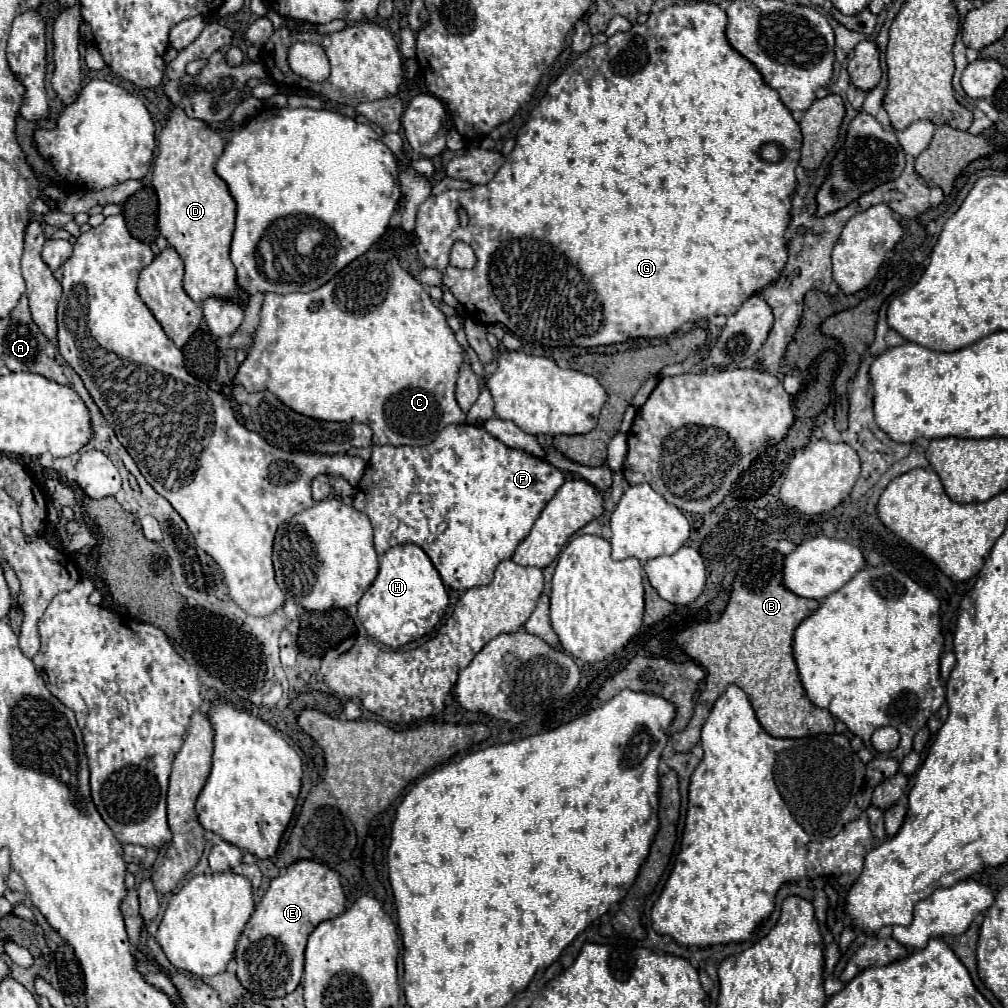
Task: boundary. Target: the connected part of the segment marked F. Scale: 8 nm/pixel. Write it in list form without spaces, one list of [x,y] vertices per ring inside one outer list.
[[[448,425],[442,429],[442,433],[438,435],[436,441],[432,441],[430,445],[424,445],[424,447],[410,447],[410,445],[400,445],[400,447],[394,447],[394,445],[382,445],[382,447],[374,447],[372,451],[372,459],[368,461],[366,465],[366,471],[364,471],[364,477],[362,481],[358,483],[358,493],[354,497],[354,507],[362,513],[366,513],[372,521],[372,527],[374,527],[374,545],[376,545],[376,553],[382,555],[386,553],[390,547],[394,545],[402,545],[402,543],[416,543],[418,547],[424,549],[424,553],[430,557],[430,561],[434,563],[434,567],[438,569],[442,581],[446,587],[450,589],[472,589],[472,587],[482,587],[482,585],[488,585],[494,577],[494,569],[500,561],[504,559],[510,559],[514,549],[522,543],[522,539],[526,539],[526,535],[530,533],[534,521],[540,517],[542,509],[546,507],[546,503],[554,497],[554,493],[562,487],[564,483],[564,475],[560,469],[556,469],[554,465],[550,465],[548,461],[544,459],[534,459],[532,455],[524,453],[524,451],[518,451],[518,449],[512,449],[512,447],[506,447],[502,441],[494,439],[484,427],[480,425]]]

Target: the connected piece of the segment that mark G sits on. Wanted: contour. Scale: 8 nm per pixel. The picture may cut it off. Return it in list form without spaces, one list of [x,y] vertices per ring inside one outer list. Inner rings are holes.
[[[698,1],[672,5],[658,13],[650,13],[644,25],[634,25],[626,33],[616,33],[604,45],[594,45],[548,87],[548,105],[542,111],[531,111],[530,119],[518,131],[514,151],[506,157],[490,183],[474,185],[468,191],[444,191],[436,197],[430,195],[418,207],[418,259],[424,267],[442,273],[444,285],[466,309],[470,319],[484,325],[500,323],[516,337],[534,343],[540,341],[546,347],[596,347],[641,337],[667,338],[686,321],[700,321],[712,315],[734,315],[750,295],[778,279],[788,259],[784,233],[790,223],[792,195],[796,191],[794,169],[800,161],[802,133],[778,91],[766,85],[754,63],[732,49],[726,39],[726,23],[728,17],[716,3]],[[460,207],[466,209],[470,219],[466,227],[460,227],[458,223]],[[454,241],[466,241],[474,249],[476,265],[472,269],[466,271],[448,265]],[[586,287],[598,301],[586,301]]]

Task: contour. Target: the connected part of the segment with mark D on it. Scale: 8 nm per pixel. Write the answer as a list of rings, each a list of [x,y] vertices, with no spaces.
[[[174,109],[170,113],[168,123],[158,137],[158,155],[152,171],[154,173],[152,185],[158,195],[158,229],[168,239],[168,243],[178,251],[178,255],[186,265],[183,288],[192,301],[202,303],[208,297],[216,297],[216,299],[226,299],[226,301],[244,305],[248,297],[238,287],[236,267],[230,261],[230,241],[232,241],[234,219],[236,219],[236,203],[224,179],[218,177],[214,171],[214,163],[220,159],[222,151],[224,151],[222,137],[216,131],[212,131],[206,123],[188,117],[182,109]]]

